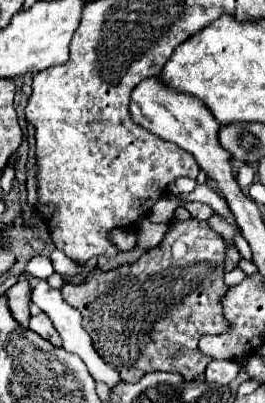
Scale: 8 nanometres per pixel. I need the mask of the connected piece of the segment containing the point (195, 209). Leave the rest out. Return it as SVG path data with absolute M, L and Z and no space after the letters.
M181 202L180 205L186 208L196 220L208 220L210 216L214 216L214 210L202 202Z

